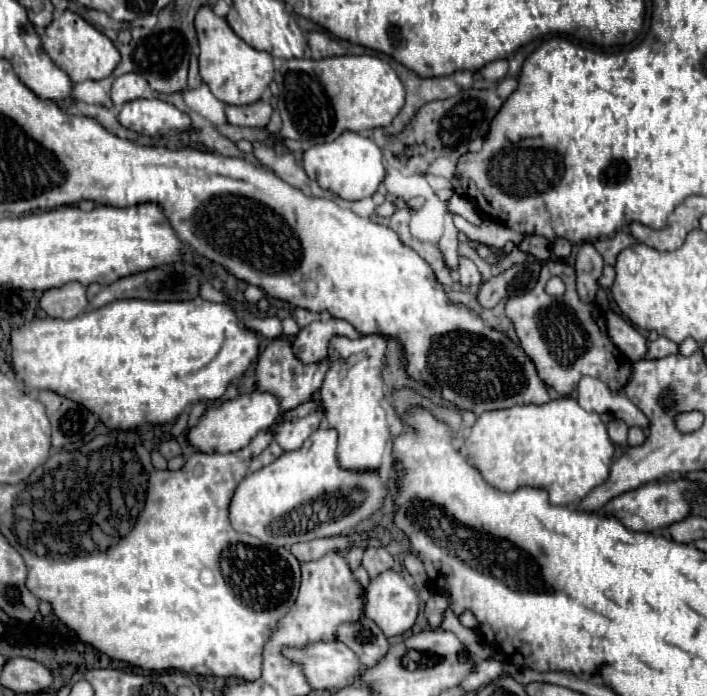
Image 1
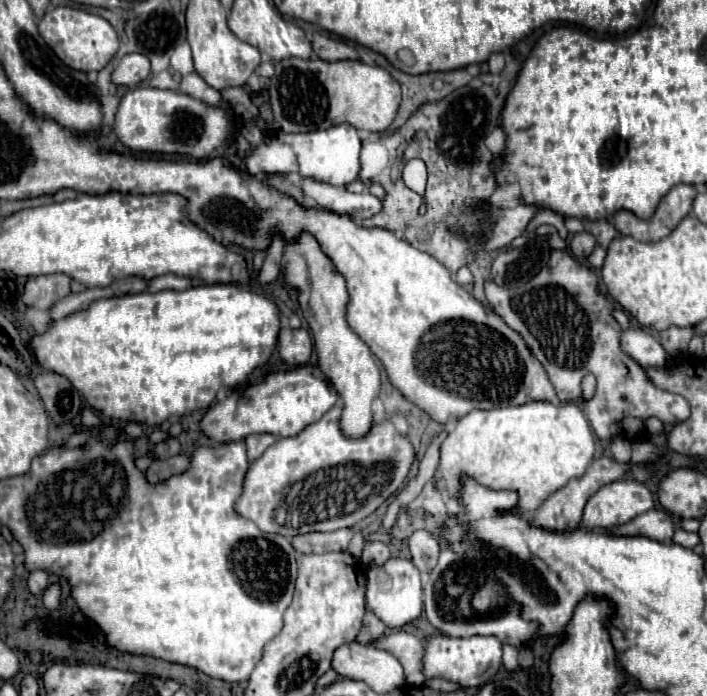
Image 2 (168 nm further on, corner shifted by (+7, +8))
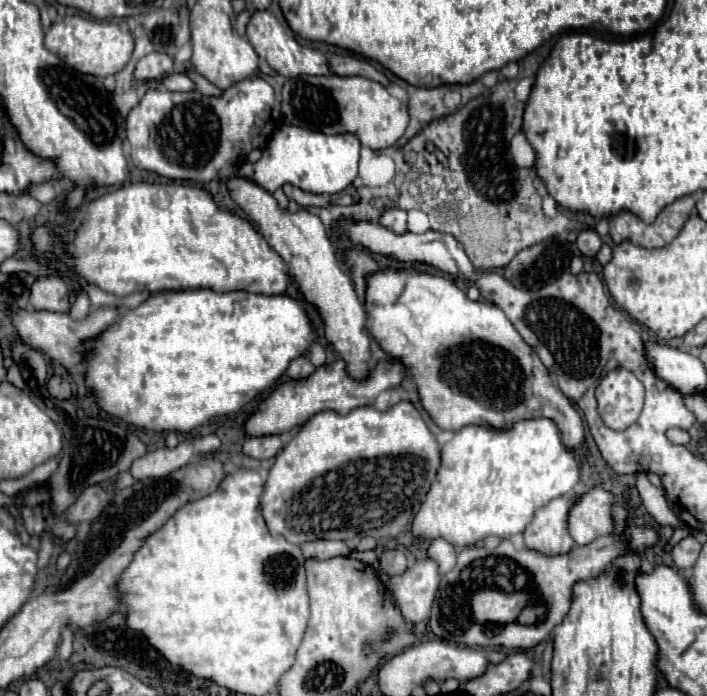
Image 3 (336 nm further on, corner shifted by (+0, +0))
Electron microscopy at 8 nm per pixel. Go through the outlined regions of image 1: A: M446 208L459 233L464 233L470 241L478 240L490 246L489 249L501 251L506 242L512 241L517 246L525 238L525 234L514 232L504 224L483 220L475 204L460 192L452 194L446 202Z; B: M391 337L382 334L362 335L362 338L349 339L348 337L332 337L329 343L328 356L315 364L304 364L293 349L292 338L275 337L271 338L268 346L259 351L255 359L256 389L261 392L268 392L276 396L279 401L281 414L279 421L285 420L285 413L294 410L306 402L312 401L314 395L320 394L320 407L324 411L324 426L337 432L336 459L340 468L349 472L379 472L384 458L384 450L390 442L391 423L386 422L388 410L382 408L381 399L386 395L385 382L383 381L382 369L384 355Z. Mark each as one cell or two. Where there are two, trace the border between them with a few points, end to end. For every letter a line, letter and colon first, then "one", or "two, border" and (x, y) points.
A: two, border (452, 216), (459, 214), (476, 225), (483, 221)
B: two, border (327, 356), (330, 360), (330, 367), (323, 378), (319, 391)

